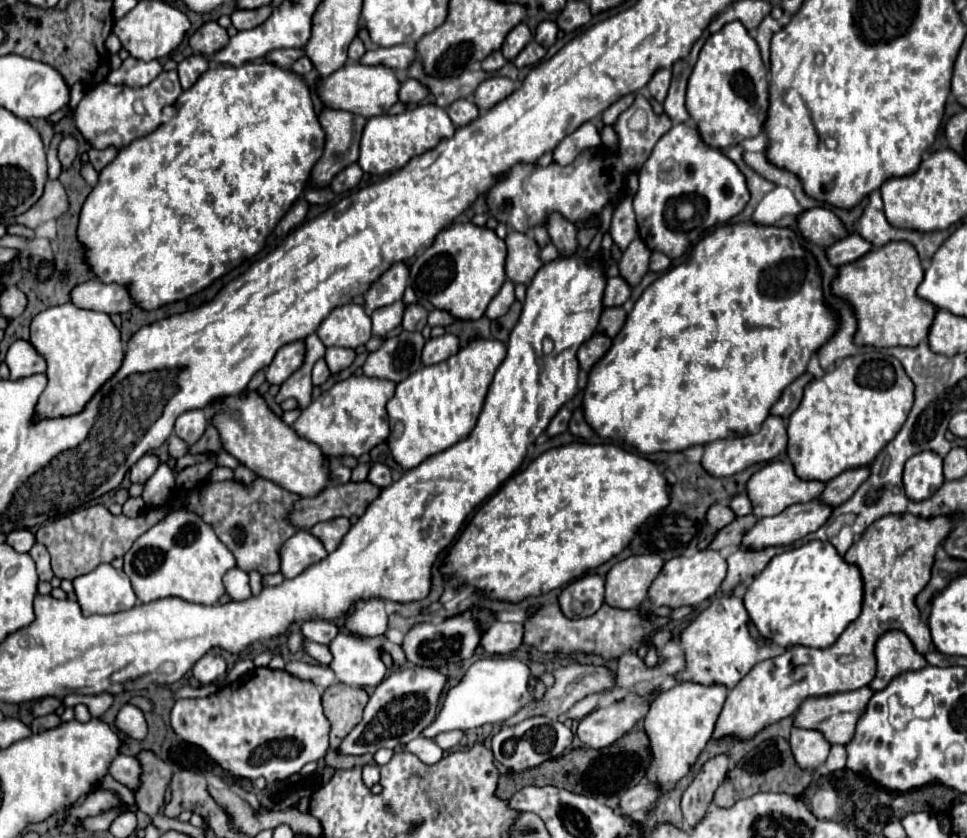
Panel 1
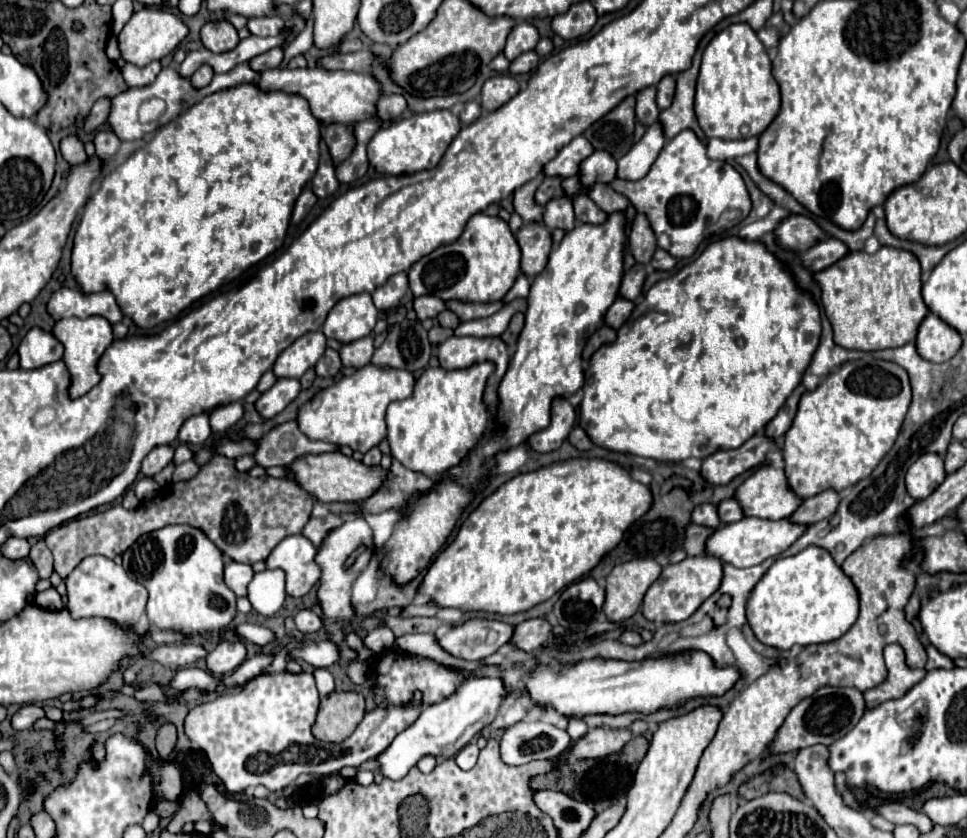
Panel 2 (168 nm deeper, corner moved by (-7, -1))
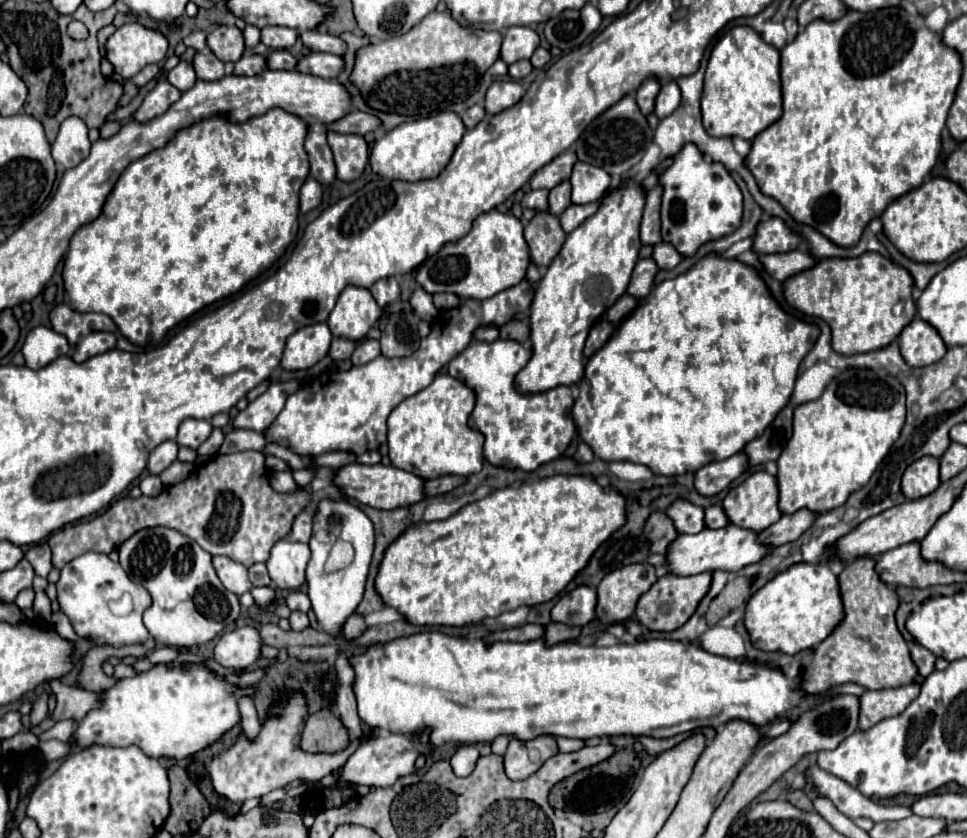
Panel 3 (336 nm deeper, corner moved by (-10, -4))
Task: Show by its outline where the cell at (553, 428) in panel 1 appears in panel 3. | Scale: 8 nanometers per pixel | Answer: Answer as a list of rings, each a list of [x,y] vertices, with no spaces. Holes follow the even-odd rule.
[[[472,341],[466,351],[456,355],[448,365],[448,373],[476,395],[468,425],[484,435],[484,459],[496,467],[534,471],[560,457],[576,433],[570,417],[574,405],[570,387],[558,385],[556,389],[542,393],[520,393],[516,389],[514,379],[520,369],[526,367],[530,357],[532,349],[526,349],[518,341]]]

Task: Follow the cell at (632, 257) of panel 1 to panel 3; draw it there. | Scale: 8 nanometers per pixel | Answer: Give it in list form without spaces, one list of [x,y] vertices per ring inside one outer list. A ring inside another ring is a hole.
[[[656,185],[652,191],[648,191],[644,217],[640,225],[640,237],[644,245],[656,245],[662,241],[660,235],[660,201],[662,201],[662,185]]]

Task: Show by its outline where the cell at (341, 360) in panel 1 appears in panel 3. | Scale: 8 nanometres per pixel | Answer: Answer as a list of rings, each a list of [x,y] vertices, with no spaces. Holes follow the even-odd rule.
[[[368,339],[364,343],[360,343],[354,353],[352,353],[352,363],[354,365],[364,365],[372,359],[376,359],[380,355],[380,343],[376,339]]]

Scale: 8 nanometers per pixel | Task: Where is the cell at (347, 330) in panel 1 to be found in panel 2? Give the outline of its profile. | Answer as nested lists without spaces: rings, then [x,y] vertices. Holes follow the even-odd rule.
[[[367,292],[343,298],[329,312],[321,332],[327,338],[335,338],[341,344],[355,342],[373,332],[379,310],[373,306],[373,300]]]

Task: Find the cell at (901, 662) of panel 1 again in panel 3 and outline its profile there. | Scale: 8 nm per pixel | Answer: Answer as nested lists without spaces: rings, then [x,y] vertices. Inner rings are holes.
[[[902,685],[896,689],[880,689],[880,691],[866,691],[860,697],[860,719],[858,729],[866,731],[880,723],[882,719],[900,715],[920,693],[920,685]]]

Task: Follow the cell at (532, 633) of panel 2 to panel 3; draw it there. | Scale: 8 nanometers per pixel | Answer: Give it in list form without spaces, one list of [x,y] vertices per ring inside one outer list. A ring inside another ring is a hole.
[[[548,623],[544,639],[548,641],[548,645],[556,645],[556,643],[576,639],[580,635],[580,631],[582,631],[580,627],[570,627],[570,625],[564,625],[564,623]]]

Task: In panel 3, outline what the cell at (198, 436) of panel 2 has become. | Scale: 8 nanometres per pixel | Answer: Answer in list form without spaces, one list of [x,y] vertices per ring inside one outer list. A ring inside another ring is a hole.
[[[186,419],[186,421],[180,425],[176,443],[178,443],[178,445],[184,445],[184,447],[190,447],[190,449],[198,449],[198,447],[208,439],[210,433],[212,433],[210,421]]]

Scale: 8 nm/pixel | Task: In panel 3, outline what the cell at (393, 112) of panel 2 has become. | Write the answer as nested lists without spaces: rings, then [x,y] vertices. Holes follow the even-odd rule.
[[[350,111],[342,119],[326,125],[328,131],[354,133],[354,135],[366,135],[370,131],[376,131],[378,127],[380,127],[380,121],[374,115],[366,115],[366,113],[360,113],[360,111]]]

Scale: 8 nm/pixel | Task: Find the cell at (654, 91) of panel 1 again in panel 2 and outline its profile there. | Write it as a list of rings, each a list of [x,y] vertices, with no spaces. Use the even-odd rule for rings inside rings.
[[[663,76],[657,84],[657,106],[663,110],[671,106],[675,94],[675,76]]]

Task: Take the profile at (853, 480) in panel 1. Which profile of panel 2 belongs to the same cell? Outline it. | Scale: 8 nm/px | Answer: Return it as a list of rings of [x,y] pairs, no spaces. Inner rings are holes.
[[[829,488],[817,496],[805,498],[803,504],[795,510],[795,514],[789,520],[797,522],[797,524],[815,524],[823,518],[833,516],[839,508],[839,502],[841,502],[841,494],[837,490]]]

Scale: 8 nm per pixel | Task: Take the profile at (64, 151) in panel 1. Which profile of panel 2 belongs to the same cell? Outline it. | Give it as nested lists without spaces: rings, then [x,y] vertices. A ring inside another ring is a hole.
[[[109,98],[97,100],[95,106],[91,108],[91,112],[89,112],[87,118],[85,118],[83,130],[85,130],[87,134],[91,134],[97,126],[101,126],[101,124],[107,120],[107,114],[109,114]]]

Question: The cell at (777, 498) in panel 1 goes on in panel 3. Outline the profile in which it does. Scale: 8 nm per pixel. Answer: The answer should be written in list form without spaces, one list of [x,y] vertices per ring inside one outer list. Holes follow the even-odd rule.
[[[766,471],[752,473],[738,487],[728,491],[722,501],[722,509],[728,523],[742,529],[760,531],[774,525],[782,515],[778,509],[776,477]]]

